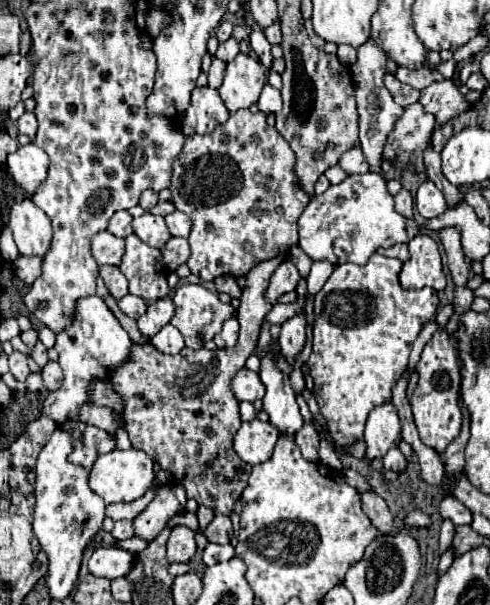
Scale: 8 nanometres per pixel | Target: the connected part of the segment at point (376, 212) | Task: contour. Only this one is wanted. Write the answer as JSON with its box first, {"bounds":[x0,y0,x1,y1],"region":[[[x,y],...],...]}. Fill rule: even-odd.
{"bounds":[298,172,418,264],"region":[[[366,172],[362,176],[346,176],[344,182],[332,184],[324,194],[314,196],[298,218],[300,248],[314,260],[338,264],[334,254],[334,238],[352,238],[354,264],[366,264],[378,248],[388,248],[396,242],[410,242],[418,234],[418,224],[400,216],[394,210],[394,198],[386,188],[382,172]]]}

